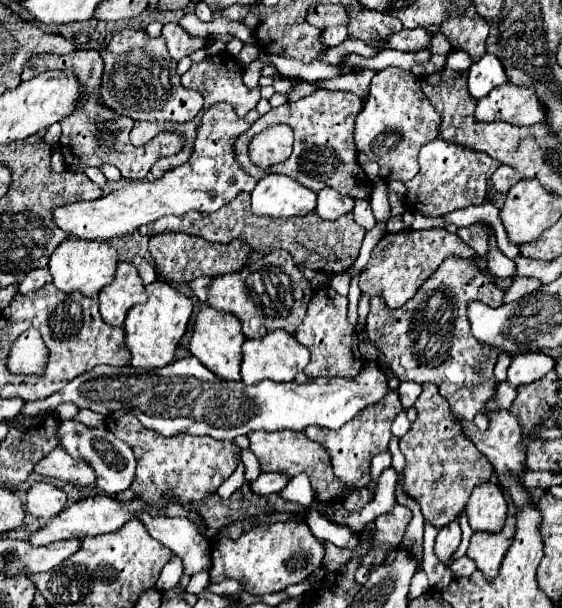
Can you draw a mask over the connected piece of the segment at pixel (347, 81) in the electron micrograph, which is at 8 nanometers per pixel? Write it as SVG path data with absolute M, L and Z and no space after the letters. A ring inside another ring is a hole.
M365 71L365 73L349 73L349 75L341 75L341 77L337 77L337 79L319 79L317 81L317 87L319 89L333 89L333 91L353 91L353 93L357 93L359 97L363 97L363 93L365 93L365 89L369 89L369 83L371 83L371 79L373 79L373 75L375 75L377 71Z

